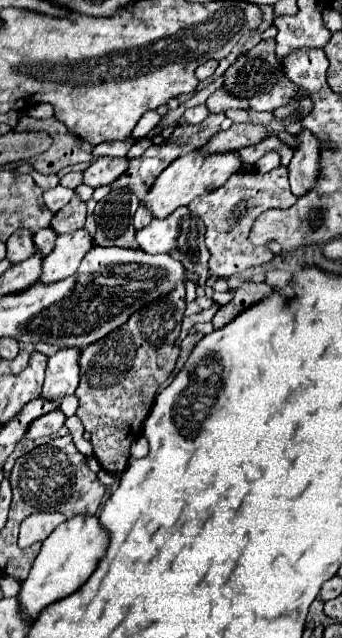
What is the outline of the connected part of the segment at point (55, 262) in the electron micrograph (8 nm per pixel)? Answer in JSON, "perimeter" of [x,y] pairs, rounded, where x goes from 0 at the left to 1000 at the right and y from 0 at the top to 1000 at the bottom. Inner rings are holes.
{"perimeter":[[[243,357],[213,367],[173,370],[155,395],[126,404],[114,442],[155,445],[155,442],[173,442],[184,436],[213,433],[266,386],[272,386],[272,379]]]}

